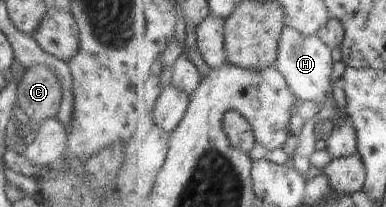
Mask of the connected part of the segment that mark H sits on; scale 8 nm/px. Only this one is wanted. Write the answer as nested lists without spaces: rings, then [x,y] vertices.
[[[288,26],[279,44],[279,59],[275,67],[285,76],[288,87],[301,102],[319,100],[323,103],[331,101],[330,91],[333,89],[334,53],[319,37],[301,33],[297,28]]]

